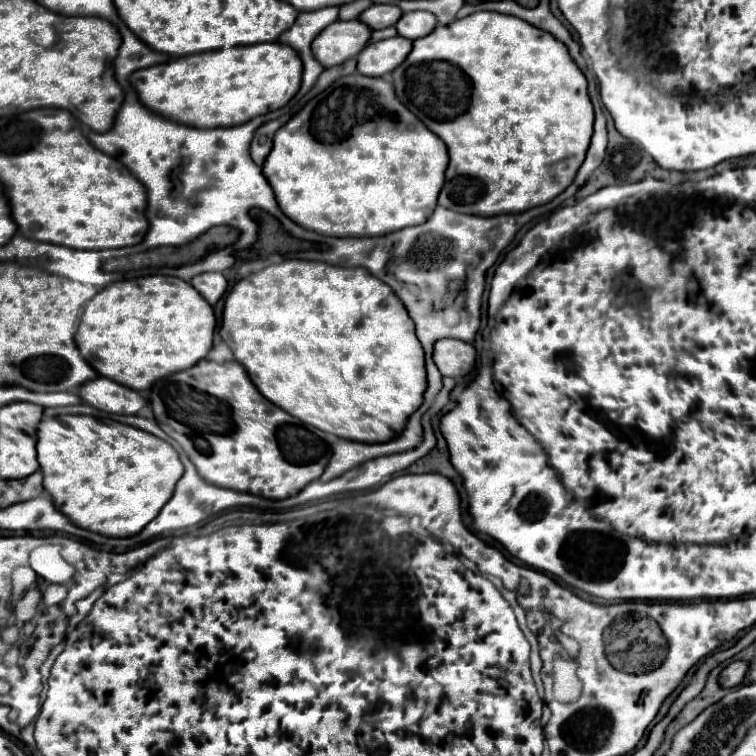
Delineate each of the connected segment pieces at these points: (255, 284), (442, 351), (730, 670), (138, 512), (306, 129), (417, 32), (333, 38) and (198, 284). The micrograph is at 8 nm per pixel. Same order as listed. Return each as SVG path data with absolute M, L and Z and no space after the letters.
M283 260L281 264L271 264L259 272L253 272L247 278L241 278L239 282L235 282L231 292L227 294L219 334L225 340L225 344L229 344L229 348L233 350L235 360L245 366L255 388L267 400L271 400L275 406L283 408L285 412L293 414L301 422L311 424L323 432L335 434L339 438L357 440L357 442L389 442L393 434L399 434L403 430L407 418L423 402L423 392L427 388L425 354L415 336L413 320L409 318L405 306L395 296L395 292L385 282L369 274L365 268L341 268L327 262L309 262L309 260Z
M441 338L435 342L433 360L443 376L461 378L475 366L475 348L463 340Z
M737 660L737 662L731 662L723 672L721 672L721 686L723 688L735 688L743 682L745 678L745 672L749 670L749 662L743 662L743 660Z
M93 416L45 418L37 432L37 452L43 472L43 486L49 492L55 508L75 522L75 526L111 538L127 538L143 530L147 522L151 522L167 504L177 480L183 476L179 454L165 440L145 430Z
M357 72L341 80L343 84L331 86L309 100L309 104L275 134L263 176L271 184L279 208L295 224L325 236L385 236L427 222L446 180L447 146L397 100L393 84Z
M405 12L395 24L399 36L409 40L417 40L423 38L425 34L431 34L435 26L437 26L437 18L431 12Z
M337 20L317 34L317 38L311 44L311 50L315 54L315 60L323 68L331 68L343 64L349 58L355 58L369 42L369 36L371 30L363 22Z
M205 272L205 274L199 274L191 280L193 288L209 302L209 304L215 304L227 290L227 280L223 278L221 272Z

